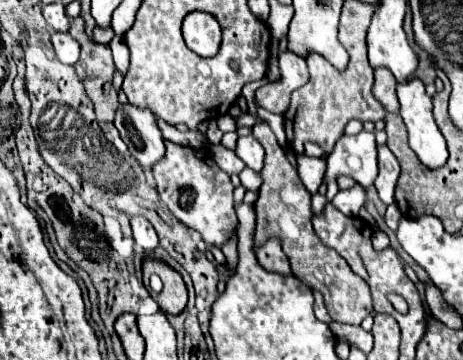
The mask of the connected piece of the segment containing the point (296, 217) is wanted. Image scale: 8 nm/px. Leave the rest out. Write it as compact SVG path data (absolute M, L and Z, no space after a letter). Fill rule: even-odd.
M258 123L252 127L252 135L262 143L266 149L264 157L264 169L262 173L262 187L260 187L260 197L256 201L256 245L260 245L264 239L270 237L280 237L282 247L286 257L290 259L292 273L304 281L308 287L320 291L324 295L324 305L330 313L330 317L338 323L350 323L350 325L360 325L362 319L372 311L372 297L368 291L368 285L364 279L360 279L348 263L330 247L326 247L314 233L310 217L310 195L300 183L296 169L290 165L286 159L282 147L276 143L276 135L266 123Z

